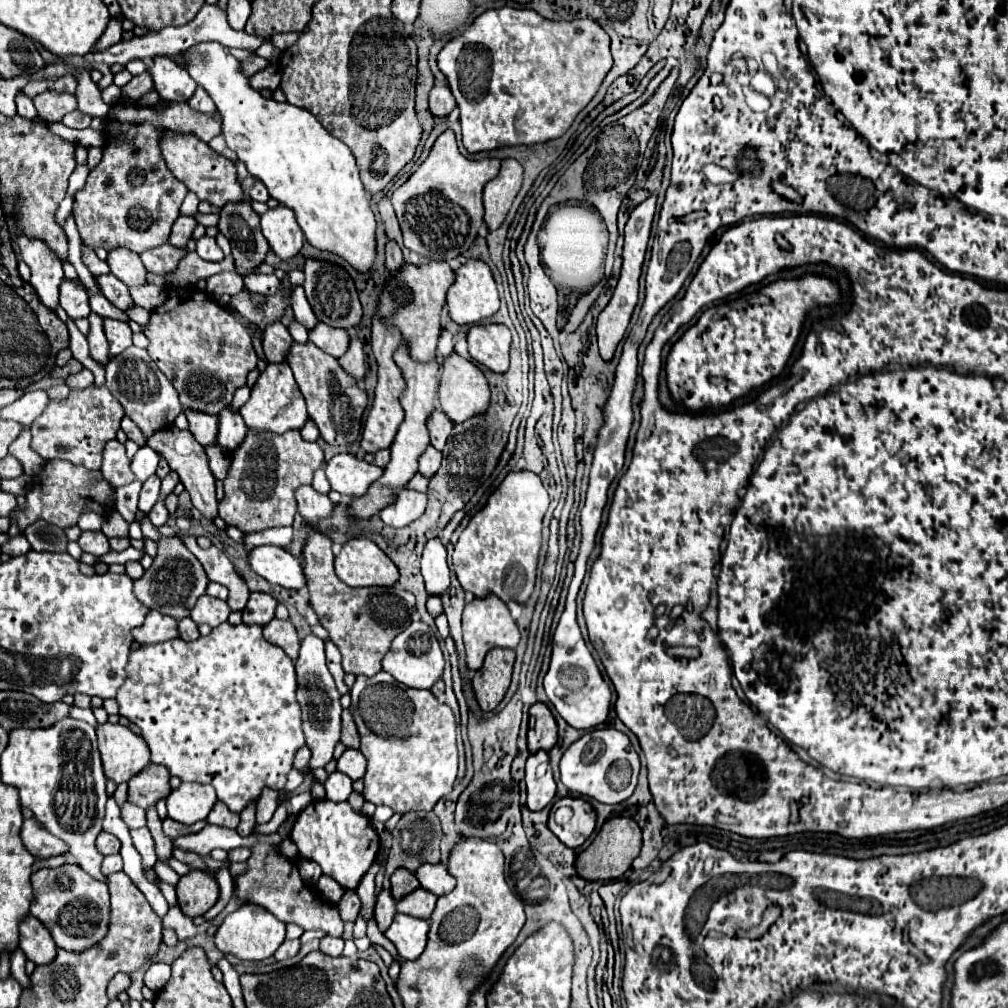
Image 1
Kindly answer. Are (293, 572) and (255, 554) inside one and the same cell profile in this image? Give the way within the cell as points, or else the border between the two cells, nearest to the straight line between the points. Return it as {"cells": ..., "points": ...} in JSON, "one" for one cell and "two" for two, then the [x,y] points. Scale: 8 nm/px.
{"cells":"one","points":[[274,562]]}

